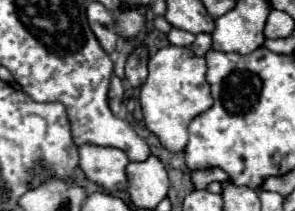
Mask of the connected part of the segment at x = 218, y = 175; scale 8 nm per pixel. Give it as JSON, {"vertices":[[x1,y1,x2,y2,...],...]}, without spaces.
{"vertices":[[206,168,206,170,196,170,194,174,192,174,192,182,194,182,194,186,196,188,206,188,210,182,214,182,214,180,226,180,228,178,228,174,224,172,224,170,220,170,220,168]]}

